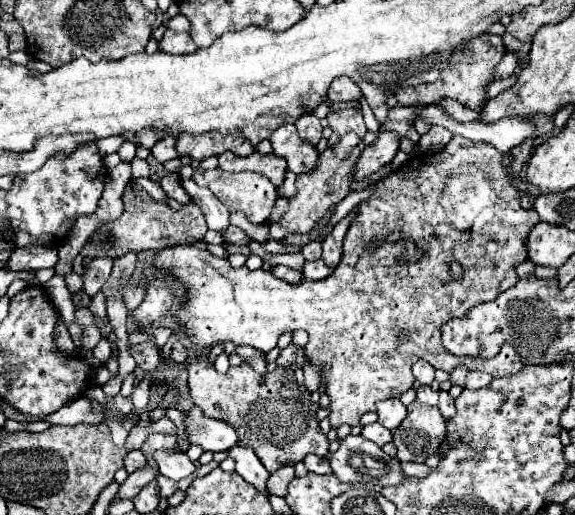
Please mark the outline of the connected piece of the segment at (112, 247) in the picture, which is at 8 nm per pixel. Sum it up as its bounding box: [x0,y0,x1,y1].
[81,182,207,258]

